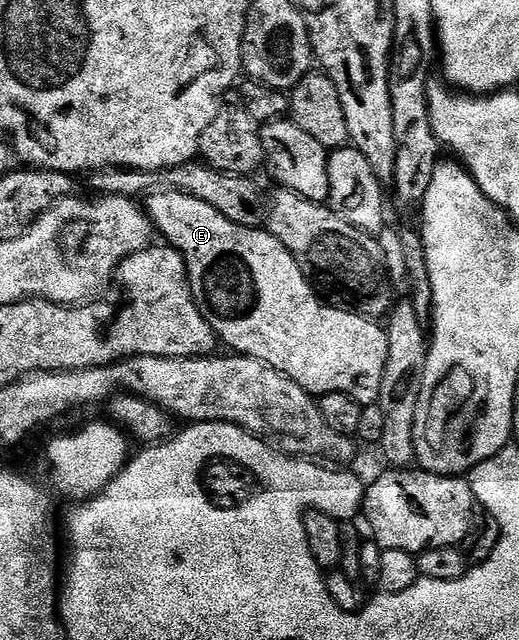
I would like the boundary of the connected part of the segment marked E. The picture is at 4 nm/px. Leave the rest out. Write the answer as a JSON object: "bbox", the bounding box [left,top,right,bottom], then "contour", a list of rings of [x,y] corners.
{"bbox":[145,187,387,405],"contour":[[[170,187],[164,188],[164,193],[155,193],[148,199],[145,204],[145,212],[148,221],[151,222],[154,232],[164,237],[162,240],[166,242],[172,249],[176,249],[183,256],[184,263],[187,264],[187,280],[191,283],[191,294],[195,300],[195,306],[201,311],[201,315],[205,319],[205,323],[209,323],[209,327],[213,330],[216,338],[220,342],[223,341],[228,345],[228,350],[234,351],[236,354],[244,357],[252,357],[261,363],[265,363],[269,367],[273,367],[279,373],[284,373],[289,379],[293,379],[293,383],[297,383],[307,393],[312,395],[322,395],[324,393],[344,393],[349,395],[357,404],[374,405],[379,399],[379,388],[381,387],[381,379],[385,371],[385,363],[387,362],[387,331],[386,328],[379,329],[374,320],[361,316],[360,313],[352,313],[346,307],[336,307],[331,303],[324,303],[320,294],[316,292],[307,276],[301,271],[301,267],[293,259],[293,255],[276,237],[263,227],[239,226],[237,223],[231,222],[225,216],[221,215],[215,207],[211,207],[209,203],[202,202],[201,199],[194,198],[193,195],[179,193]]]}

